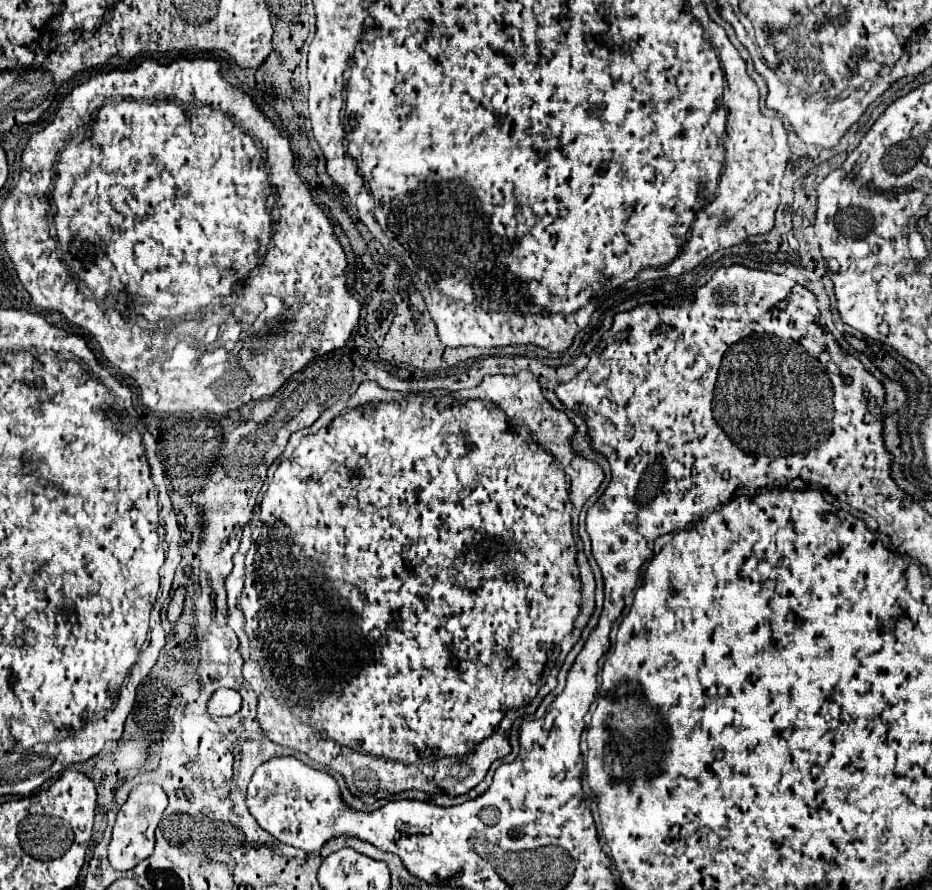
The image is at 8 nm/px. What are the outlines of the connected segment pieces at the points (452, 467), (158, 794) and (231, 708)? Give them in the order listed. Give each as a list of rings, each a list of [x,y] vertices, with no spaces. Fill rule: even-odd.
[[[518,372],[514,376],[504,376],[504,374],[496,374],[496,376],[486,376],[482,380],[480,386],[472,388],[470,390],[470,400],[446,400],[446,406],[438,406],[438,404],[432,404],[428,402],[428,394],[406,394],[402,400],[398,402],[376,402],[376,404],[366,404],[366,406],[358,406],[346,414],[340,414],[338,418],[332,420],[330,426],[326,428],[320,428],[318,432],[314,434],[308,434],[308,436],[302,436],[300,444],[292,450],[290,456],[282,456],[280,458],[280,464],[278,468],[274,470],[274,476],[272,476],[272,482],[268,484],[268,490],[266,494],[262,496],[262,502],[260,502],[260,514],[258,518],[254,516],[252,522],[244,528],[244,536],[242,536],[242,542],[240,542],[240,548],[238,552],[234,554],[234,568],[230,572],[230,576],[226,578],[226,592],[228,592],[228,610],[230,610],[230,618],[228,618],[228,626],[236,632],[238,640],[240,640],[240,654],[244,656],[244,678],[250,682],[250,686],[254,688],[254,692],[258,694],[260,702],[258,702],[258,720],[260,720],[260,726],[264,730],[264,734],[276,742],[276,744],[282,744],[282,746],[288,746],[292,750],[300,750],[300,752],[306,752],[312,760],[324,764],[324,766],[330,766],[334,770],[338,770],[350,792],[354,796],[358,796],[362,802],[366,804],[374,804],[378,800],[384,800],[388,798],[390,794],[398,794],[402,790],[424,790],[424,792],[430,792],[430,794],[438,794],[438,792],[444,792],[448,796],[460,796],[460,794],[466,794],[468,790],[472,790],[476,784],[480,784],[490,768],[490,764],[498,758],[504,758],[506,754],[512,752],[510,748],[510,736],[500,732],[500,734],[492,734],[494,728],[500,724],[500,720],[504,718],[504,714],[510,710],[510,708],[520,708],[520,706],[526,706],[534,700],[534,672],[538,672],[538,668],[542,668],[542,686],[546,684],[546,678],[548,678],[548,652],[558,648],[562,638],[572,630],[572,624],[574,624],[574,618],[578,616],[578,606],[580,606],[580,570],[578,570],[578,564],[576,564],[576,544],[574,544],[574,538],[572,538],[572,526],[570,526],[570,498],[568,498],[568,488],[570,484],[576,484],[576,482],[594,482],[594,484],[602,484],[604,480],[604,474],[602,474],[602,468],[594,462],[588,462],[580,456],[576,456],[568,446],[570,446],[570,436],[574,432],[574,424],[570,422],[570,418],[556,410],[540,392],[540,386],[536,382],[536,378],[530,374],[530,372]],[[408,472],[412,474],[418,474],[418,480],[414,480],[414,484],[408,484]],[[492,734],[492,758],[490,760],[478,760],[478,758],[472,758],[476,756],[470,754],[470,748],[474,744],[480,744],[484,738],[488,738]],[[430,754],[432,758],[440,758],[440,760],[434,760],[434,762],[428,762],[428,764],[414,764],[418,762],[422,756]]]
[[[138,784],[130,790],[128,800],[122,804],[116,824],[114,824],[114,832],[112,832],[112,840],[108,844],[108,858],[114,870],[130,870],[134,868],[138,862],[142,862],[144,858],[148,858],[154,850],[154,830],[160,824],[162,812],[166,810],[168,798],[166,792],[158,786],[158,784]]]
[[[220,688],[212,694],[208,702],[208,712],[212,716],[234,716],[242,706],[242,696],[236,690]]]

